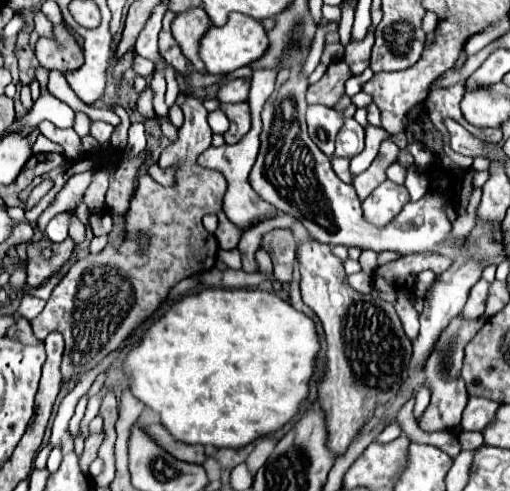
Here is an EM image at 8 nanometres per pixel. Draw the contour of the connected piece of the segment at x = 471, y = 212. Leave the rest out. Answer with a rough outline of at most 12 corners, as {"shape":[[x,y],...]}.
{"shape":[[481,188],[473,190],[465,213],[453,223],[453,235],[467,235],[477,221]]}

